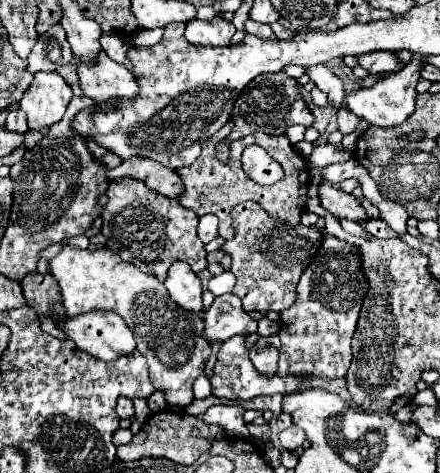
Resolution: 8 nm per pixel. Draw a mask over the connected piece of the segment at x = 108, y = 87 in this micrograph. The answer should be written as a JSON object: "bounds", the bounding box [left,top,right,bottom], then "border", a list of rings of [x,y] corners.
{"bounds":[74,51,136,103],"border":[[[104,51],[96,55],[94,65],[86,65],[78,57],[74,57],[74,63],[78,65],[78,77],[84,95],[94,99],[96,103],[110,99],[124,101],[126,97],[136,95],[136,81],[132,73],[124,65],[108,59]]]}

